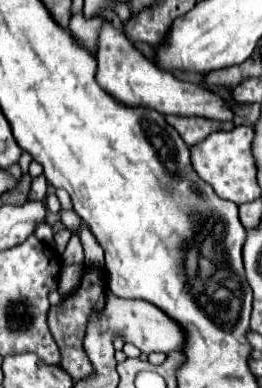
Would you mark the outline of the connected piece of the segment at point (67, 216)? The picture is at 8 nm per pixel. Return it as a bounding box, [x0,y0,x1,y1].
[61,210,81,232]

